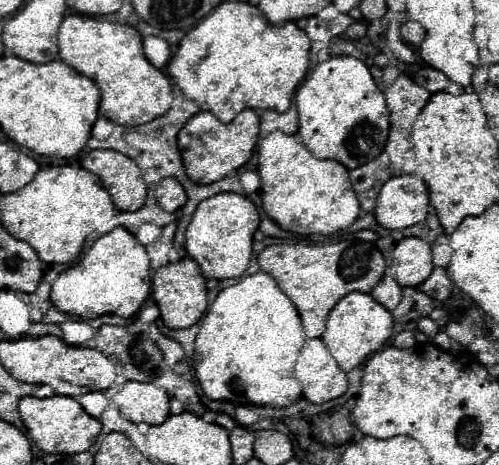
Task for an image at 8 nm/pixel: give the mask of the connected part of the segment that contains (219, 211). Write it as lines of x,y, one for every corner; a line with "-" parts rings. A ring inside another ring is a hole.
219,192
205,198
186,229
185,249
195,258
207,278
239,278
247,272
253,257
254,233
260,224
256,206
235,192

